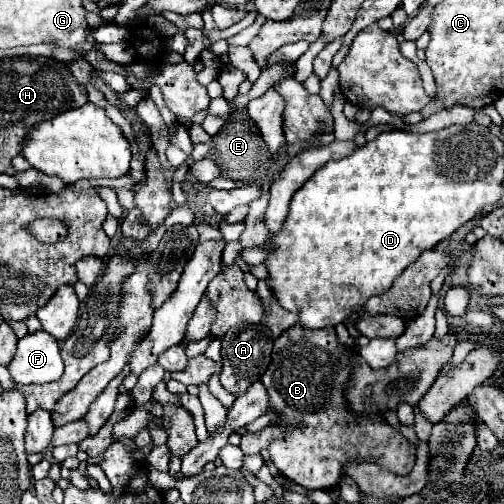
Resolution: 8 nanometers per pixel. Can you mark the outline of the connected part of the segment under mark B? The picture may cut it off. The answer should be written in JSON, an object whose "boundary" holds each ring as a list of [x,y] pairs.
{"boundary":[[[293,326],[283,332],[273,346],[273,364],[261,382],[271,392],[271,406],[279,416],[291,416],[305,424],[285,440],[273,440],[269,446],[271,462],[291,482],[307,490],[331,490],[347,476],[351,462],[371,462],[397,476],[407,476],[415,464],[415,446],[393,430],[385,420],[359,418],[347,412],[343,404],[343,384],[349,376],[349,360],[339,352],[339,340],[333,328],[307,330]]]}

